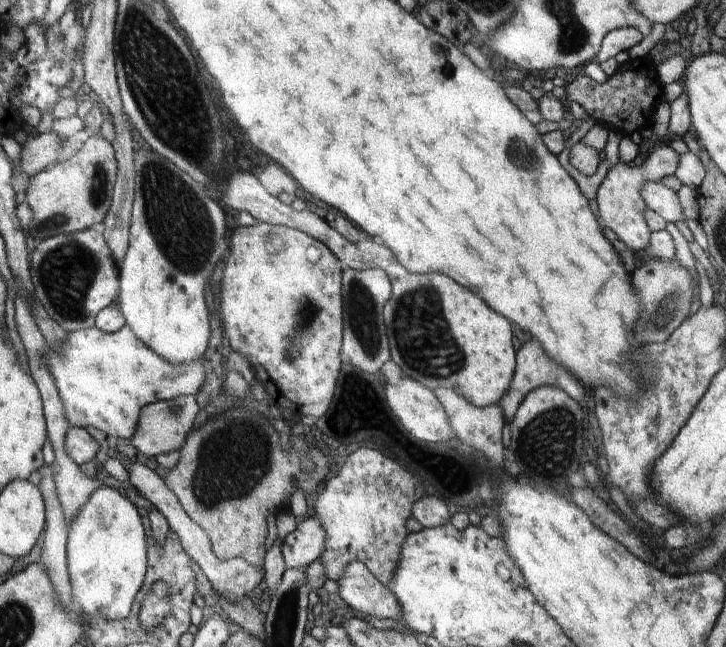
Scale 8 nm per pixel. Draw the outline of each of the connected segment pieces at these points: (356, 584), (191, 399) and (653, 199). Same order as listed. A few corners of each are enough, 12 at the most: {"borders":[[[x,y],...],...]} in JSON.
{"borders":[[[352,560],[338,578],[350,608],[400,623],[402,610],[364,563]],[[195,396],[140,410],[130,444],[146,456],[180,451],[200,408]],[[646,180],[640,196],[666,223],[686,220],[676,192]]]}

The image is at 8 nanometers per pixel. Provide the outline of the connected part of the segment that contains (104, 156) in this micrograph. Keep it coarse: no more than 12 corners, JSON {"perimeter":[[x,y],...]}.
{"perimeter":[[87,136],[27,178],[27,229],[87,230],[110,211],[114,146]]}

